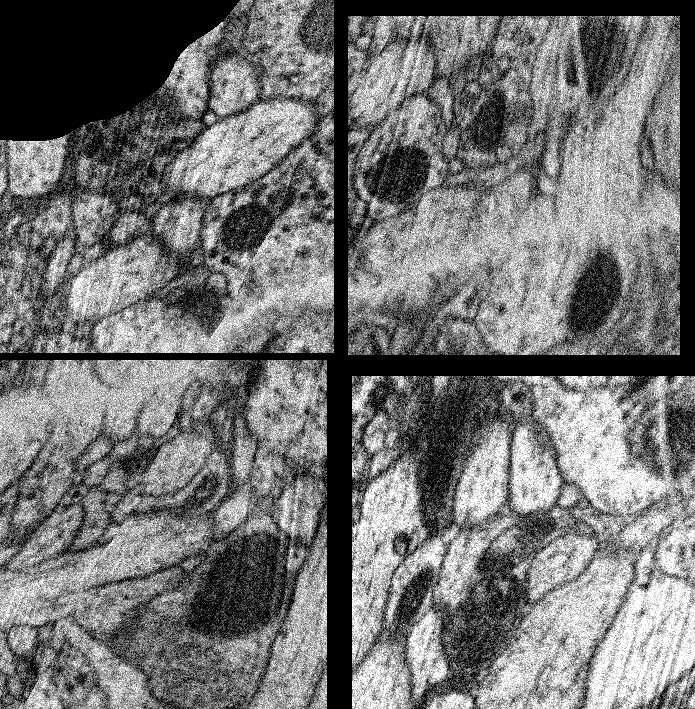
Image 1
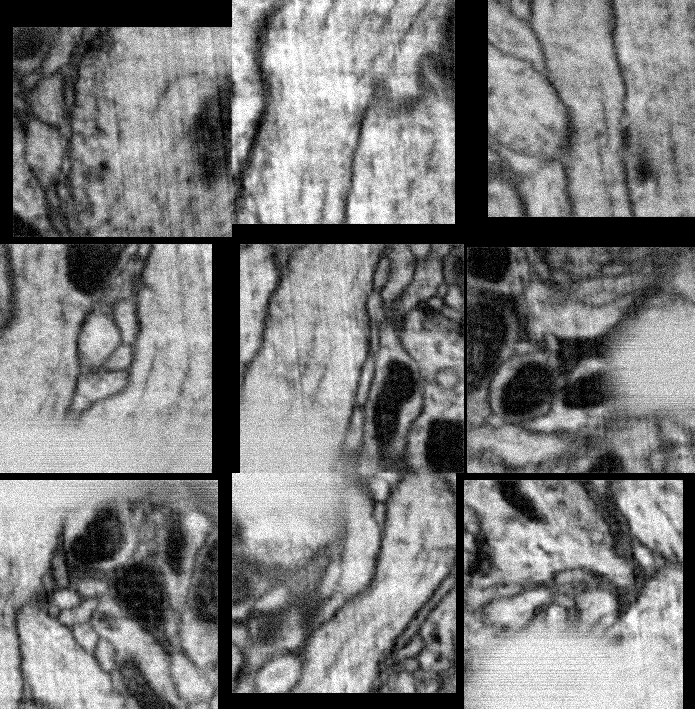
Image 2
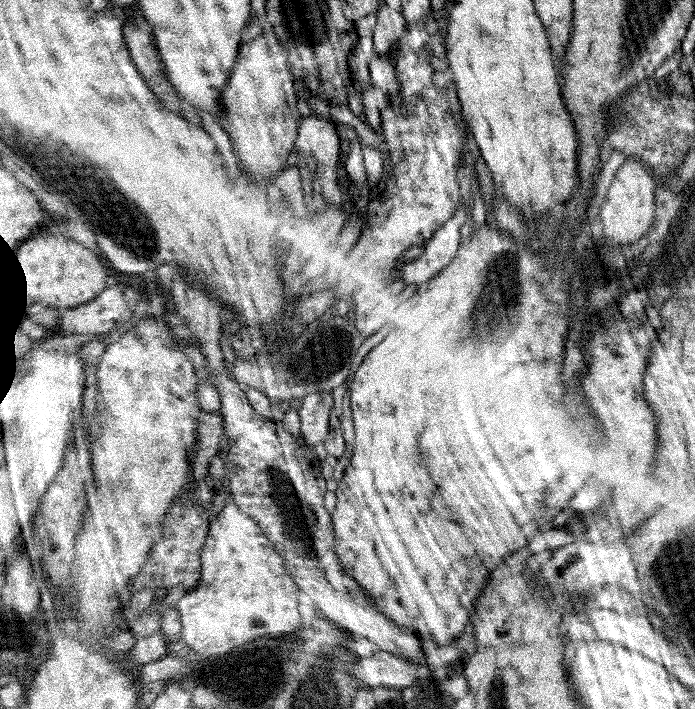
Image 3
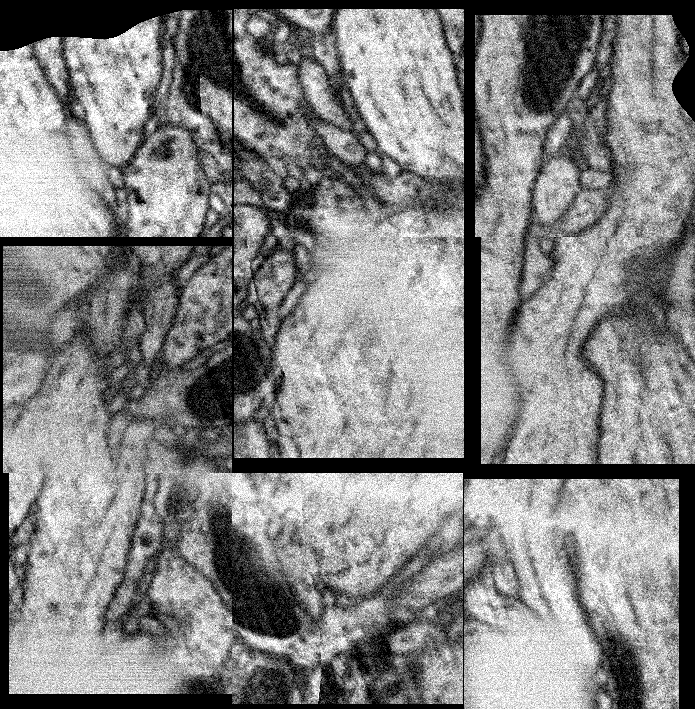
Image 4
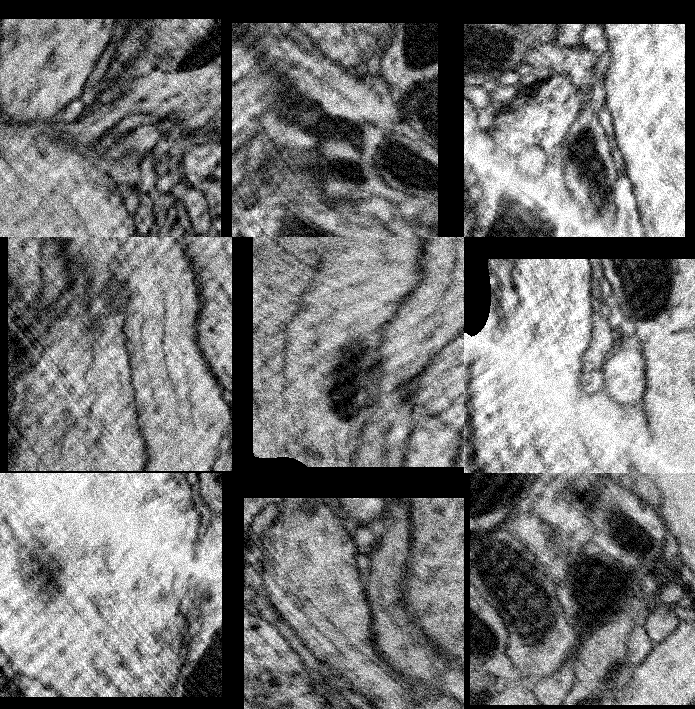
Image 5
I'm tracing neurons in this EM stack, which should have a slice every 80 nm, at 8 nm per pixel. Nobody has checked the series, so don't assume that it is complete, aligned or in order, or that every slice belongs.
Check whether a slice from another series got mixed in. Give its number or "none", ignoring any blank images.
1

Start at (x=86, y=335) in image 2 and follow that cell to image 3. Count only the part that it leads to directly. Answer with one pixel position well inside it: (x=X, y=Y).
(x=626, y=211)

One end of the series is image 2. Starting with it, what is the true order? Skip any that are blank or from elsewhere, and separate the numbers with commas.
2, 5, 4, 3

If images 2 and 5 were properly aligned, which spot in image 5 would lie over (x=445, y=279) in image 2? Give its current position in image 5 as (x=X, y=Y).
(x=514, y=56)

